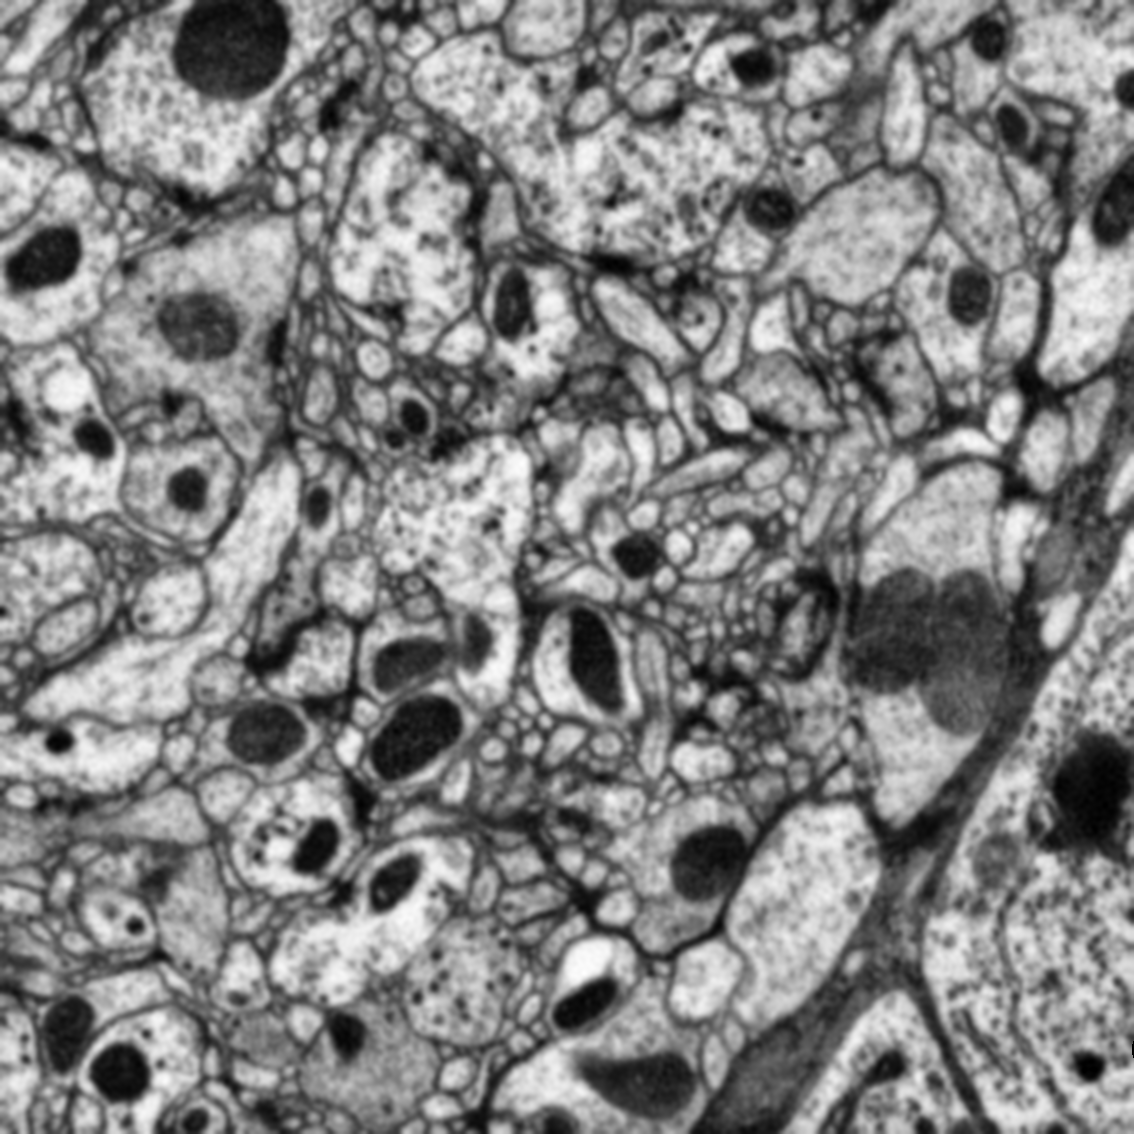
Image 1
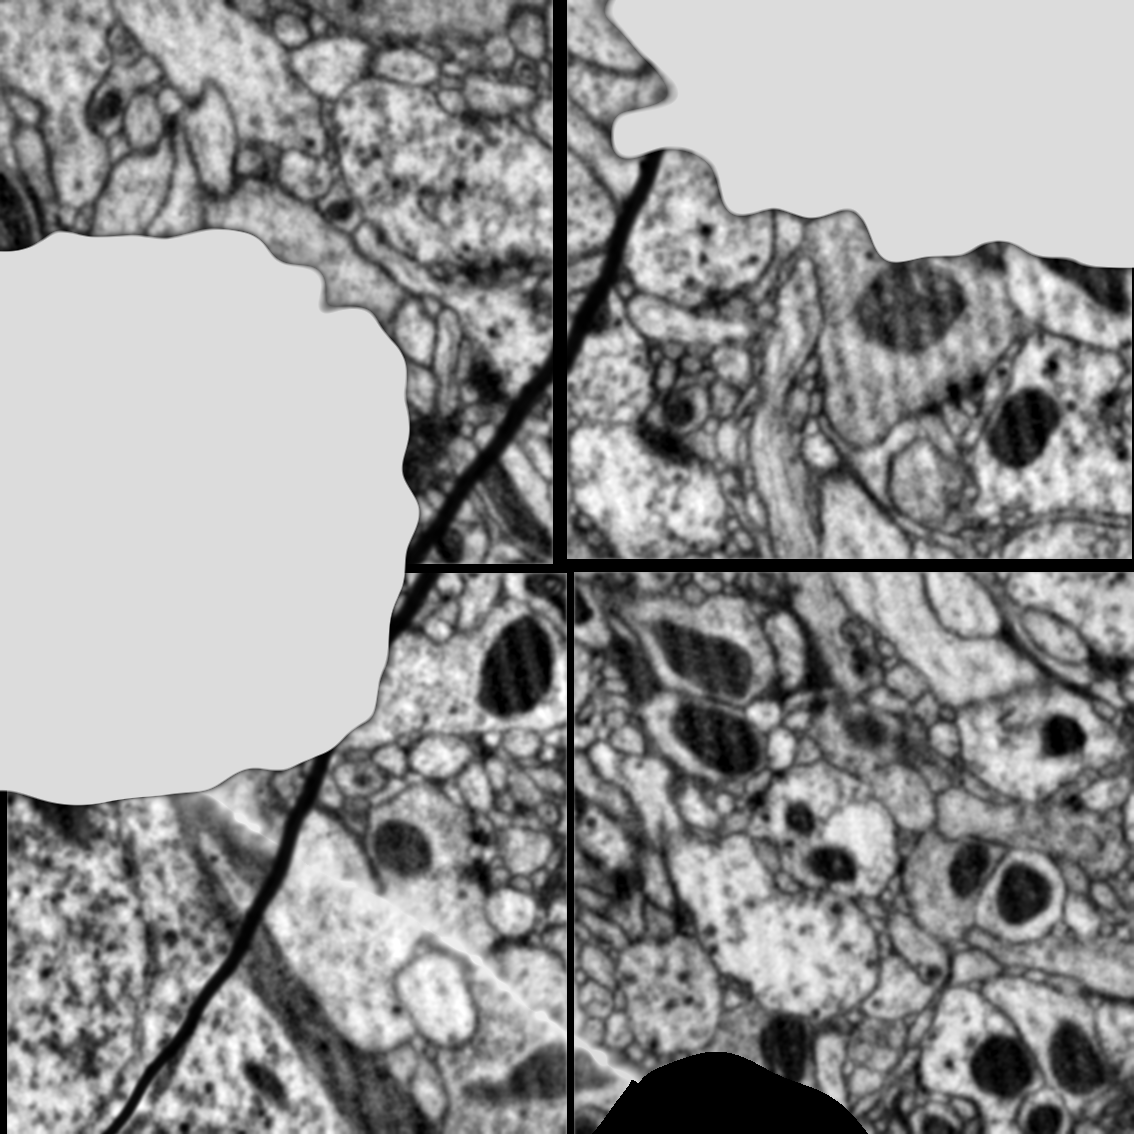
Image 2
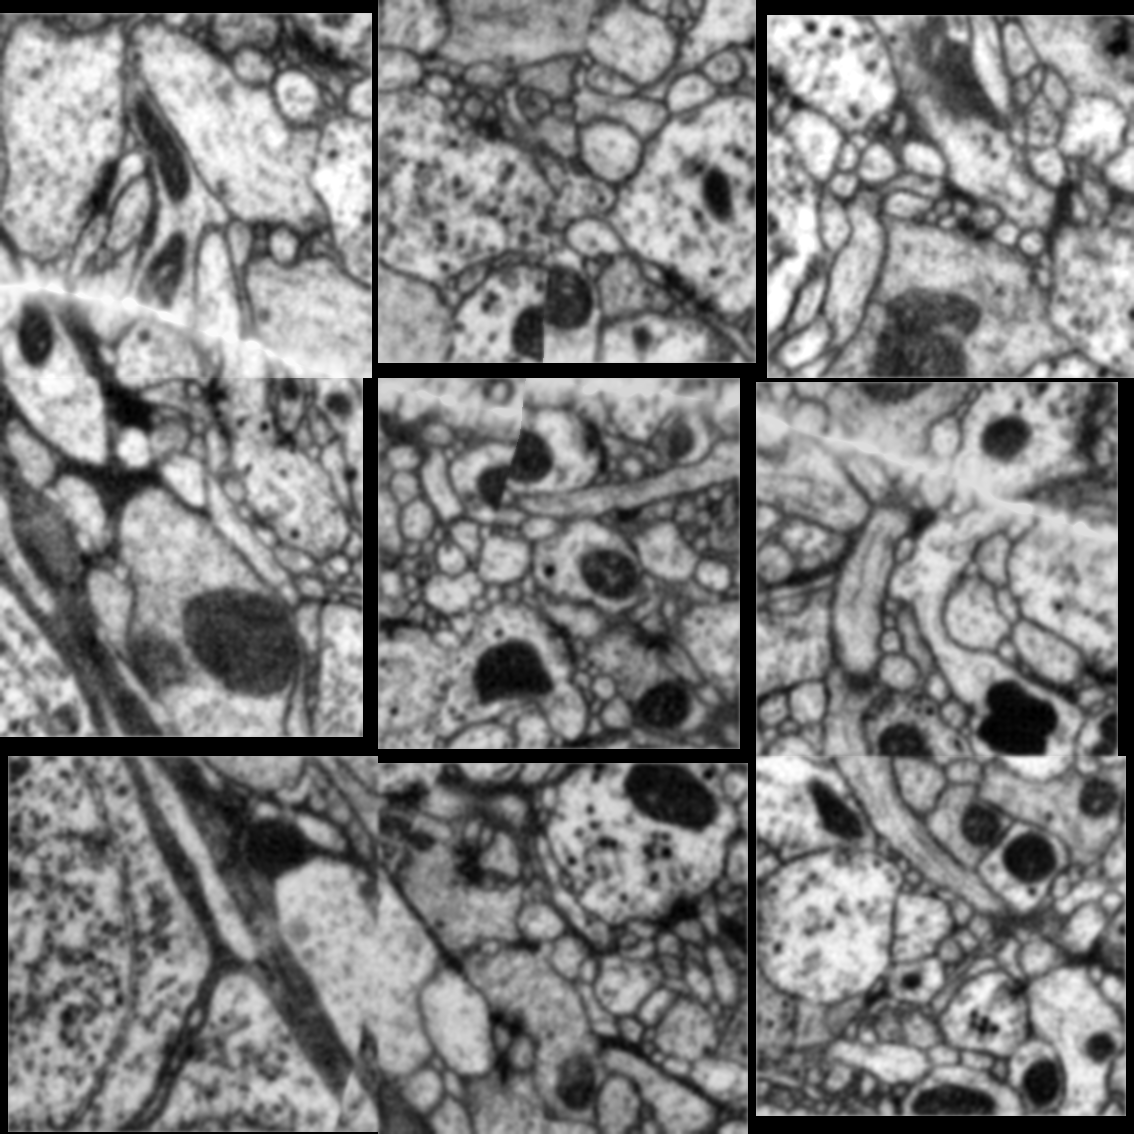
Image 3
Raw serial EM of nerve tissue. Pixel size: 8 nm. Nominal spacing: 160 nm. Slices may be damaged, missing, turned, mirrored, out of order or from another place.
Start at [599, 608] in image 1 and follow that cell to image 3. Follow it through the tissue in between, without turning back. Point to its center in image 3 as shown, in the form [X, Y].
[393, 706]

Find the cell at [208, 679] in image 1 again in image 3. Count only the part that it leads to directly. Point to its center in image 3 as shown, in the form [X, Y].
[897, 673]

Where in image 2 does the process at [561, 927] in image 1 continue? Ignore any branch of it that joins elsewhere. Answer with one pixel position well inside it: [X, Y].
[559, 939]

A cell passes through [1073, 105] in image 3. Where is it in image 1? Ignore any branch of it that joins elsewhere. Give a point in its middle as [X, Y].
[5, 93]

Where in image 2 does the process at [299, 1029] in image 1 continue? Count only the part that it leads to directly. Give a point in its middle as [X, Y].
[829, 1047]

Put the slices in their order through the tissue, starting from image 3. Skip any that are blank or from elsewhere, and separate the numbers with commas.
3, 2, 1

